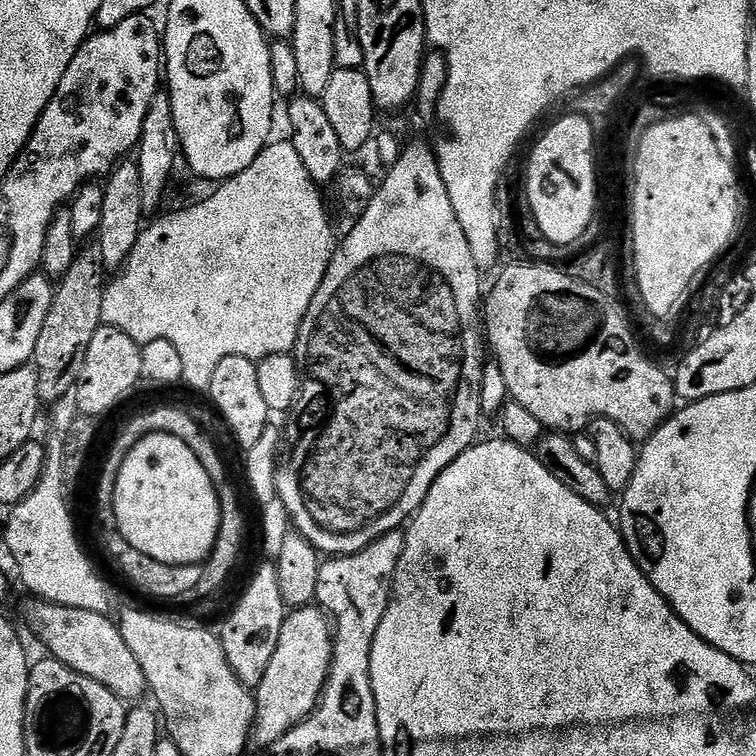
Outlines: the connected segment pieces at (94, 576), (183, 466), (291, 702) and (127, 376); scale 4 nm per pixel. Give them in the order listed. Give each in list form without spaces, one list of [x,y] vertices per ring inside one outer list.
[[[59,439],[47,441],[44,476],[39,486],[11,509],[12,517],[8,520],[4,540],[20,571],[21,582],[32,591],[33,597],[78,610],[107,613],[112,604],[112,596],[108,593],[103,578],[92,569],[87,554],[80,549],[80,540],[76,537],[76,528],[68,513],[61,453],[62,444]]]
[[[165,432],[143,436],[126,454],[116,479],[114,514],[120,532],[134,550],[167,564],[203,565],[212,552],[220,529],[220,499],[210,474],[206,474],[202,462],[194,458],[194,450],[190,450],[182,438],[174,438]]]
[[[309,606],[289,611],[284,617],[282,634],[278,634],[278,646],[266,675],[256,689],[256,723],[254,740],[263,746],[278,742],[294,726],[298,726],[316,709],[328,672],[332,669],[334,628],[329,617],[319,607]]]
[[[101,326],[90,341],[86,351],[85,364],[77,379],[74,389],[79,415],[102,418],[112,412],[132,391],[136,383],[142,380],[141,345],[130,338],[130,334],[122,334],[122,330]]]

